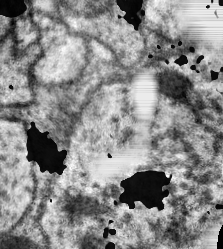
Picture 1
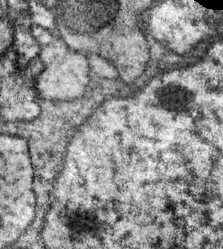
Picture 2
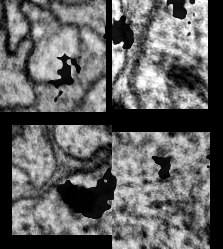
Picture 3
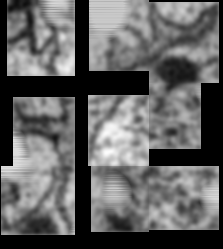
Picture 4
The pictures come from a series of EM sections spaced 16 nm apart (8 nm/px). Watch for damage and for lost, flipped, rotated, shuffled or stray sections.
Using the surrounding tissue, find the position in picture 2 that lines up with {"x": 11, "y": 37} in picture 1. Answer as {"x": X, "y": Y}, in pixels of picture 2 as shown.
{"x": 12, "y": 50}

